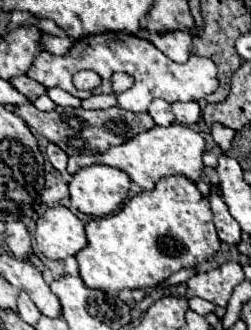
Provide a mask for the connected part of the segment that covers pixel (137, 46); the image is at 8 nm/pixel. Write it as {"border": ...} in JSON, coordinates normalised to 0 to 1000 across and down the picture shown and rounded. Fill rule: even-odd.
{"border":[[[398,100],[398,106],[335,112],[335,124],[295,130],[279,161],[255,173],[223,173],[223,167],[167,155],[143,173],[143,185],[127,191],[112,233],[143,239],[175,264],[239,264],[319,300],[343,300],[382,282],[446,282],[446,227],[454,221],[510,221],[534,233],[534,258],[502,282],[470,288],[470,324],[486,324],[494,336],[526,336],[526,342],[590,336],[598,306],[622,294],[637,294],[669,312],[789,306],[869,270],[869,209],[845,179],[765,167],[749,179],[749,191],[717,197],[717,191],[677,185],[598,124],[518,106],[518,100]],[[319,209],[367,209],[390,227],[406,227],[406,258],[382,264],[375,276],[311,276],[287,258],[287,227]]]}

